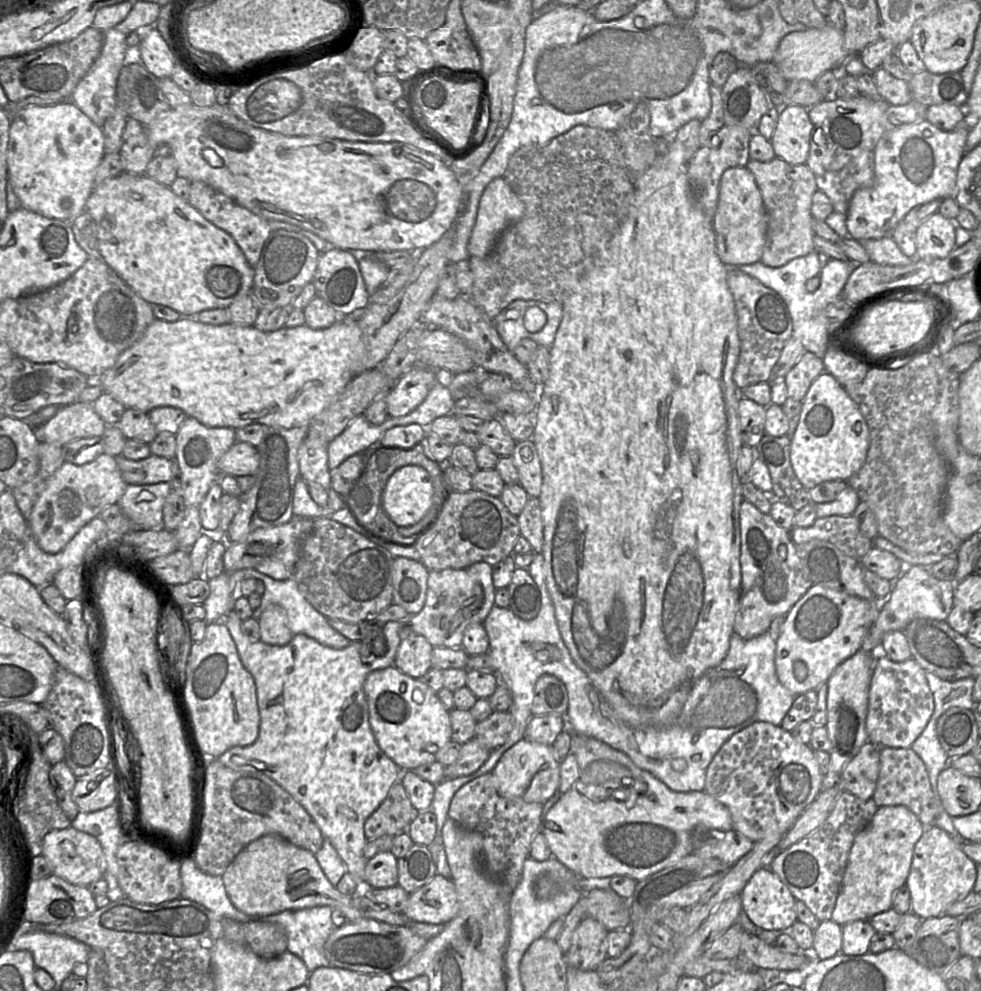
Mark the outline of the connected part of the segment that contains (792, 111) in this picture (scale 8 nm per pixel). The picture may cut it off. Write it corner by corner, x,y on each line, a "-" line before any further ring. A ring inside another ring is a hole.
792,104
780,108
771,138
776,157
792,164
804,164
809,155
813,124
806,107

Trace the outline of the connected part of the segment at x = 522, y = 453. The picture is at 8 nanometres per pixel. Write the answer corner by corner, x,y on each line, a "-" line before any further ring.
532,439
517,442
511,454
517,467
519,484
526,490
529,497
539,497
543,475
540,457

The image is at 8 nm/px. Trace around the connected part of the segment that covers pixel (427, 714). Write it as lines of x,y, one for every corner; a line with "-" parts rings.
394,665
370,672
363,684
369,710
369,722
381,750
402,770
413,770
421,765
436,761
437,754
451,741
450,714
440,701
437,692
422,679
402,673

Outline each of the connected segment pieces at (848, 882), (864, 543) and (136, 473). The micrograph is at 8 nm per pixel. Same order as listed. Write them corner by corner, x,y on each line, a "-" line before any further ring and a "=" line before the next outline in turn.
906,806
879,807
869,824
854,839
831,920
843,926
857,920
869,921
874,915
891,909
895,892
906,883
915,844
924,831
925,826
=
853,515
817,517
810,526
794,527
790,533
795,545
812,539
824,540
859,562
874,546
873,540
862,533
=
151,454
141,460
129,460
122,455
116,457
123,480
128,485
157,484
170,482
177,476
174,459

